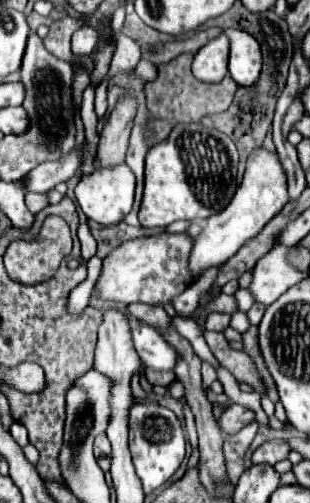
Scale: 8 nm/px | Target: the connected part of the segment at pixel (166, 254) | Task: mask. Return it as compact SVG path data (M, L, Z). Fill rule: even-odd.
M157 233L151 237L139 237L125 241L103 261L99 277L99 293L103 299L117 305L131 303L151 303L165 305L171 303L181 291L185 291L193 281L189 273L189 255L193 239L189 233Z

